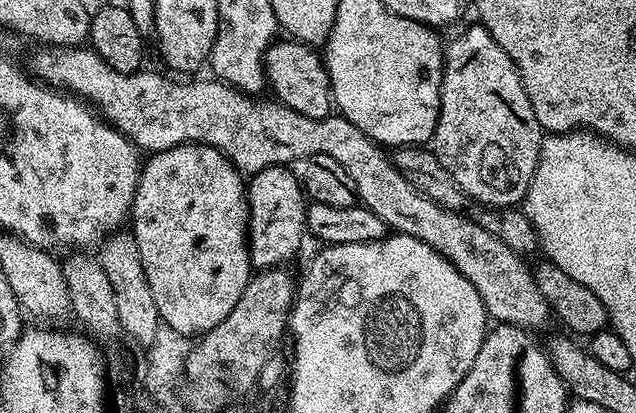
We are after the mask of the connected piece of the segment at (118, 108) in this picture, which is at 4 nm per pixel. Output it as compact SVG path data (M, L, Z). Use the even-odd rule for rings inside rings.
M90 47L41 49L35 57L34 76L90 103L103 120L118 133L125 134L136 149L153 154L178 145L212 145L244 175L270 165L290 166L313 155L329 155L337 159L353 179L355 195L362 208L373 211L373 215L387 224L388 230L409 235L448 260L477 289L492 322L536 331L549 318L547 303L520 254L470 217L449 211L417 192L401 175L394 160L388 154L386 157L383 154L386 152L349 123L349 119L338 115L309 119L274 100L259 101L263 99L240 93L235 86L224 85L218 79L191 79L188 85L182 85L159 73L118 73Z

